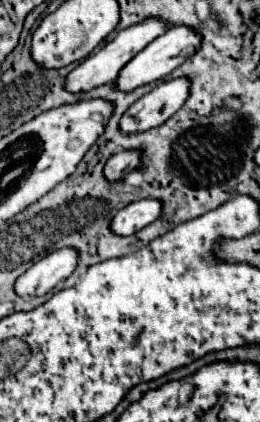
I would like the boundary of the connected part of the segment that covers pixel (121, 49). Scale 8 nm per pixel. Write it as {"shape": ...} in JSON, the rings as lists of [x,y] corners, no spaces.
{"shape":[[[148,18],[148,20],[144,20],[144,22],[136,24],[136,26],[130,26],[130,28],[126,28],[126,30],[120,30],[118,36],[116,36],[112,42],[108,42],[102,50],[98,50],[96,54],[88,56],[86,60],[82,60],[80,66],[76,66],[76,68],[66,76],[64,88],[66,88],[68,92],[72,92],[72,94],[80,94],[80,92],[88,92],[88,90],[92,90],[92,88],[98,88],[98,86],[104,86],[104,84],[114,82],[114,78],[118,76],[120,68],[122,68],[128,60],[132,60],[140,50],[144,50],[154,38],[158,38],[160,34],[164,34],[166,30],[168,30],[168,26],[166,26],[162,20],[158,20],[158,18]]]}

